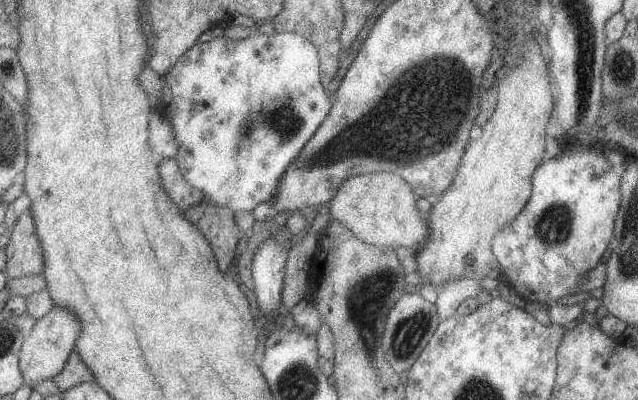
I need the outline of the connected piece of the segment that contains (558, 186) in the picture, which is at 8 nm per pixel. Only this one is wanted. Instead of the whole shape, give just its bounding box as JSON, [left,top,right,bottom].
[492,141,622,306]

